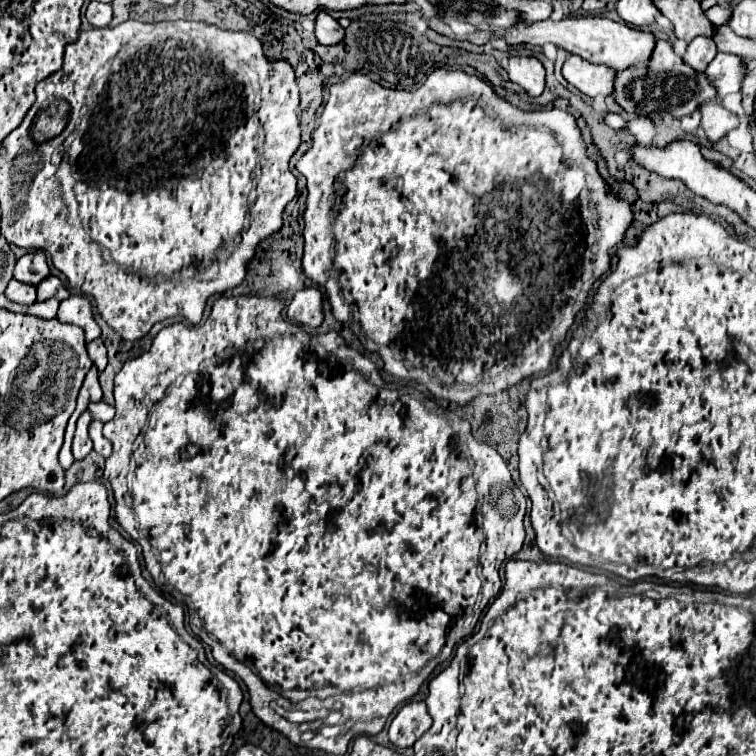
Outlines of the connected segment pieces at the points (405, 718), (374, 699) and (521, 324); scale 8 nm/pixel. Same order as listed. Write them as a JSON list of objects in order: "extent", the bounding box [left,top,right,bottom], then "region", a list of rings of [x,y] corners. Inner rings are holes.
[{"extent":[388,702,432,748],"region":[[[410,702],[404,704],[390,722],[388,736],[394,746],[410,748],[430,726],[432,726],[432,718],[426,712],[426,704]]]},{"extent":[104,296,526,754],"region":[[[222,296],[214,302],[212,314],[204,324],[170,324],[158,332],[148,352],[124,362],[122,370],[114,378],[116,416],[104,424],[104,436],[114,446],[112,456],[106,460],[104,478],[110,482],[114,490],[116,520],[128,532],[128,536],[142,546],[144,562],[148,572],[152,574],[154,584],[166,596],[184,602],[192,612],[196,610],[204,628],[204,634],[200,634],[200,638],[208,646],[212,646],[216,662],[220,662],[226,670],[232,670],[236,676],[244,680],[250,692],[250,704],[254,714],[264,724],[282,732],[296,746],[316,748],[328,754],[346,754],[350,740],[354,740],[360,734],[376,736],[384,728],[386,718],[394,712],[394,708],[412,698],[422,686],[422,682],[432,674],[432,670],[446,658],[450,658],[452,652],[442,652],[446,638],[452,640],[450,644],[454,648],[454,644],[458,644],[454,640],[466,636],[468,630],[462,632],[456,628],[456,634],[452,630],[452,636],[448,636],[448,628],[452,628],[458,616],[464,616],[474,608],[478,594],[482,594],[482,602],[488,602],[490,596],[498,594],[498,562],[520,552],[524,542],[522,518],[526,510],[526,498],[512,482],[506,462],[500,458],[500,454],[492,446],[476,442],[466,420],[446,414],[434,402],[424,400],[424,396],[414,388],[400,386],[398,390],[384,384],[376,364],[364,358],[360,352],[348,348],[336,332],[310,336],[302,330],[302,326],[284,320],[282,308],[284,302],[280,298]],[[242,342],[244,352],[240,350]],[[482,542],[486,542],[486,550],[480,556]],[[322,686],[334,686],[342,692],[352,690],[352,686],[362,688],[352,690],[350,694],[336,696],[336,700],[342,702],[340,736],[324,738],[316,734],[312,740],[304,742],[298,724],[282,718],[276,708],[294,706],[288,698],[288,692],[292,694],[292,690],[312,690]]]},{"extent":[296,68,634,406],"region":[[[436,68],[428,76],[428,80],[416,90],[384,88],[378,82],[372,82],[366,74],[352,72],[342,84],[330,86],[328,94],[330,96],[320,116],[320,124],[312,134],[312,146],[296,162],[296,170],[306,178],[306,188],[308,188],[306,210],[302,216],[304,218],[302,270],[306,278],[326,288],[324,296],[332,306],[334,318],[358,330],[363,344],[368,340],[370,344],[376,346],[376,352],[383,360],[387,374],[403,380],[408,379],[409,368],[416,370],[414,378],[424,382],[435,398],[454,402],[458,406],[466,406],[476,396],[502,392],[528,376],[546,372],[552,364],[556,346],[566,338],[566,332],[572,326],[578,310],[584,308],[590,288],[602,274],[610,270],[610,248],[614,248],[618,242],[624,240],[626,230],[632,226],[632,220],[634,220],[632,204],[626,198],[622,198],[618,192],[612,192],[612,188],[600,176],[598,164],[592,158],[588,158],[586,144],[584,144],[576,118],[558,108],[522,112],[508,100],[500,98],[494,92],[494,88],[486,84],[484,80],[480,80],[478,76],[470,76],[462,70],[444,70],[444,68]],[[310,166],[320,166],[320,170],[324,170],[324,176],[322,172],[312,172]],[[340,174],[344,174],[344,180],[342,180],[344,194],[342,194],[342,204],[338,206],[340,210],[336,212],[332,222],[330,212],[334,206],[334,190],[338,188],[336,184],[340,180],[336,176]],[[606,246],[608,246],[608,256],[598,258],[598,266],[594,272],[594,262],[596,262],[594,248],[606,248]],[[498,276],[500,276],[500,302],[496,298],[496,288],[494,288]]]}]

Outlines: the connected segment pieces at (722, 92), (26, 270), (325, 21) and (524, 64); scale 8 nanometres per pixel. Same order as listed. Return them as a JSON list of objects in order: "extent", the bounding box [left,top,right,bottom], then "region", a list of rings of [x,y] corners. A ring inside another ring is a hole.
[{"extent":[706,52,746,96],"region":[[[718,52],[716,58],[708,64],[706,76],[716,86],[718,96],[726,96],[730,92],[738,92],[740,86],[742,86],[744,76],[746,76],[744,58],[740,58],[736,54]]]},{"extent":[14,252,50,284],"region":[[[28,252],[24,254],[14,268],[14,278],[26,284],[40,284],[50,274],[44,252]]]},{"extent":[314,10,344,44],"region":[[[320,10],[316,14],[316,26],[314,26],[314,34],[318,38],[320,44],[338,44],[344,38],[344,28],[324,10]]]},{"extent":[508,56,544,96],"region":[[[512,56],[508,62],[508,78],[520,84],[530,96],[544,92],[544,66],[534,56]]]}]

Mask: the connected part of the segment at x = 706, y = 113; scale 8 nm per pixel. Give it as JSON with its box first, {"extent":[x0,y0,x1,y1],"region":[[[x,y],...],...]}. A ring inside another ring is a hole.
{"extent":[700,102,738,142],"region":[[[706,102],[704,106],[700,106],[700,114],[702,114],[702,128],[708,140],[712,142],[720,140],[722,136],[726,136],[726,132],[738,126],[738,116],[720,106],[718,102]]]}

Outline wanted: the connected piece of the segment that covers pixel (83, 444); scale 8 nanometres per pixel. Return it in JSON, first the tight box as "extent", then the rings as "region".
{"extent":[72,410,92,460],"region":[[[86,410],[76,424],[76,434],[74,434],[74,442],[72,442],[72,454],[74,460],[82,460],[88,456],[88,452],[92,450],[92,440],[88,436],[88,426],[90,426],[90,412]]]}

